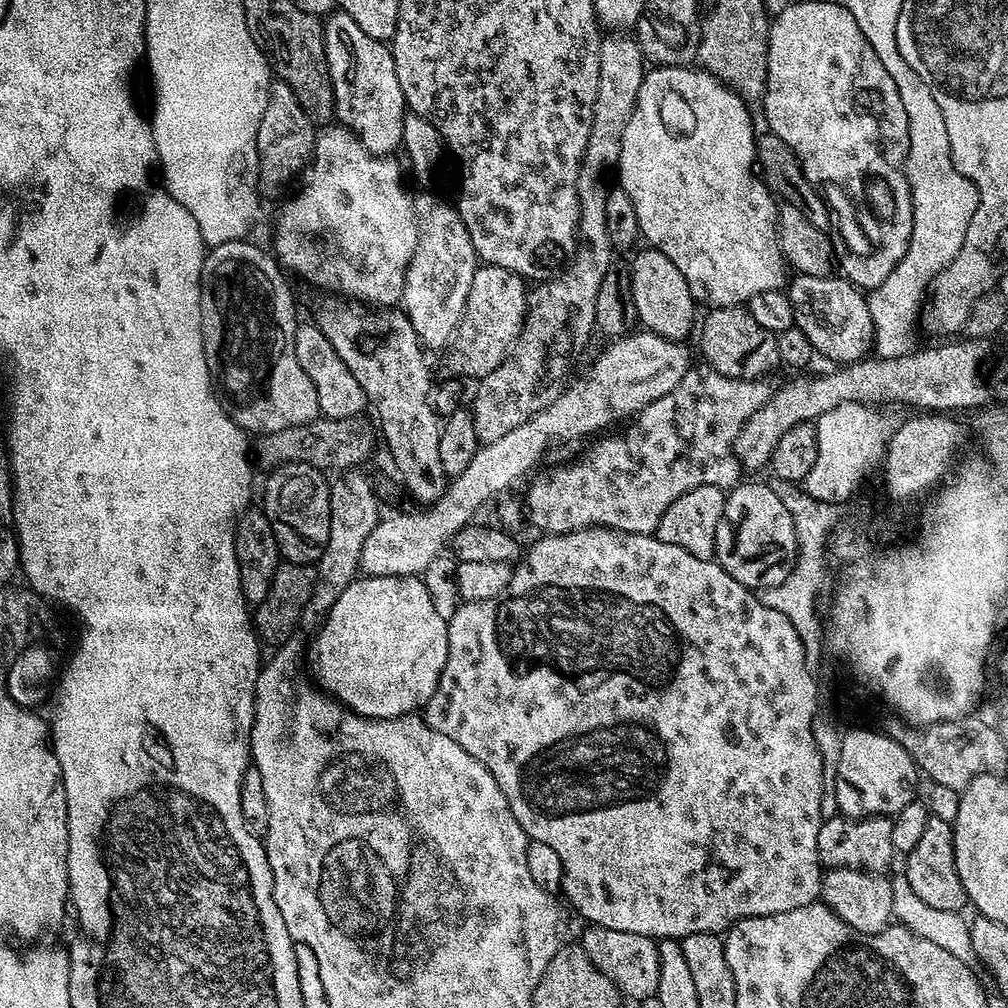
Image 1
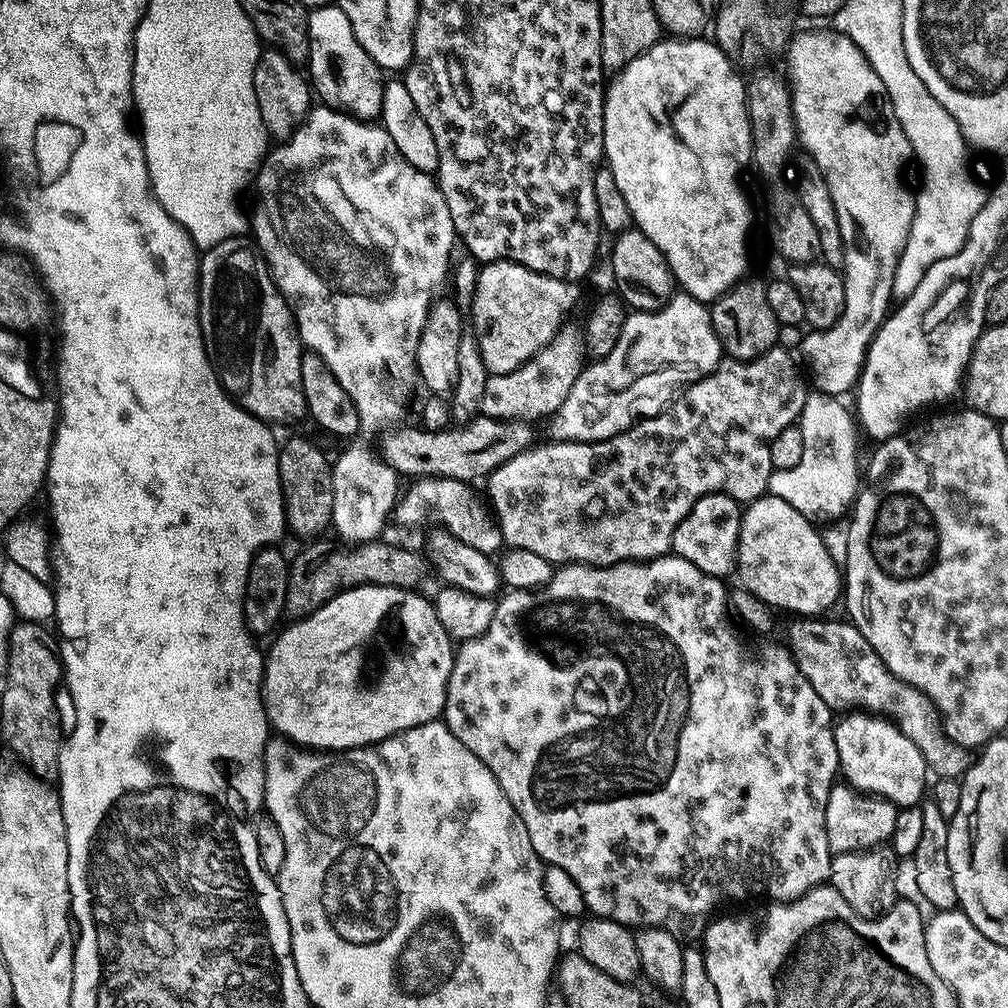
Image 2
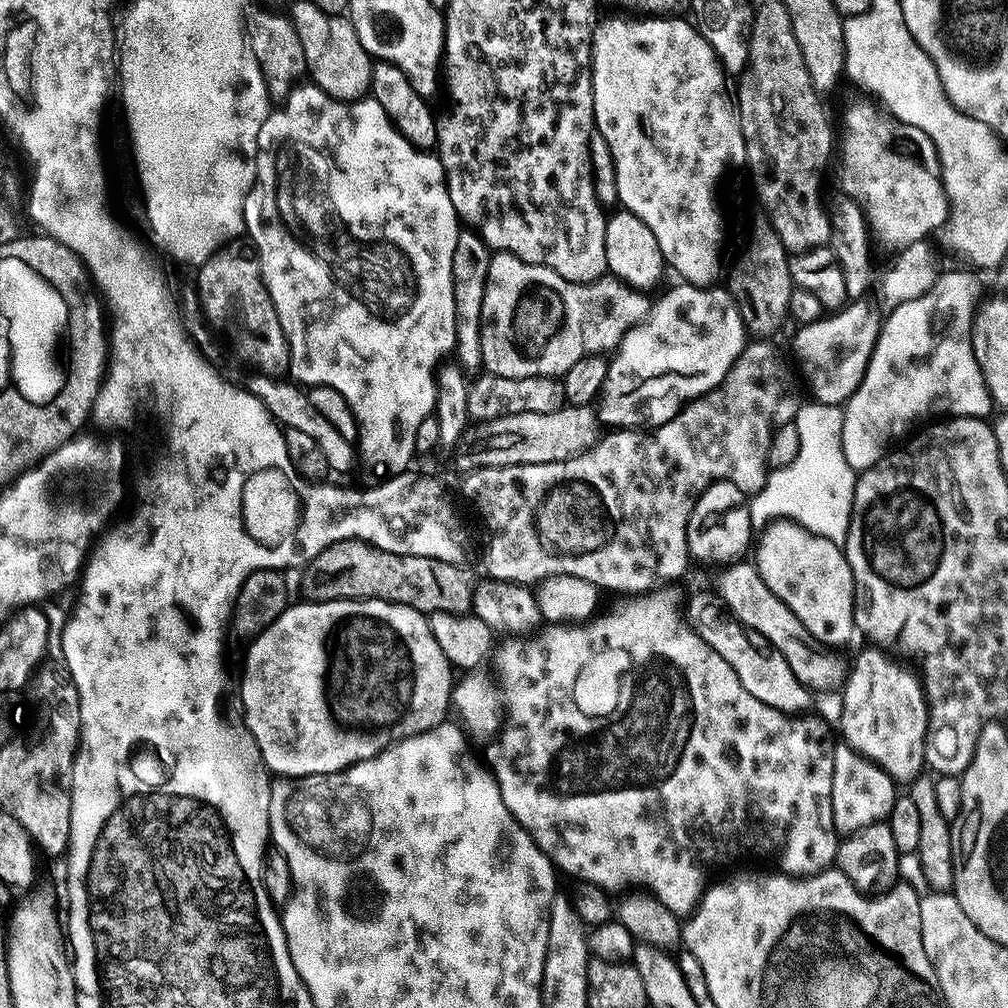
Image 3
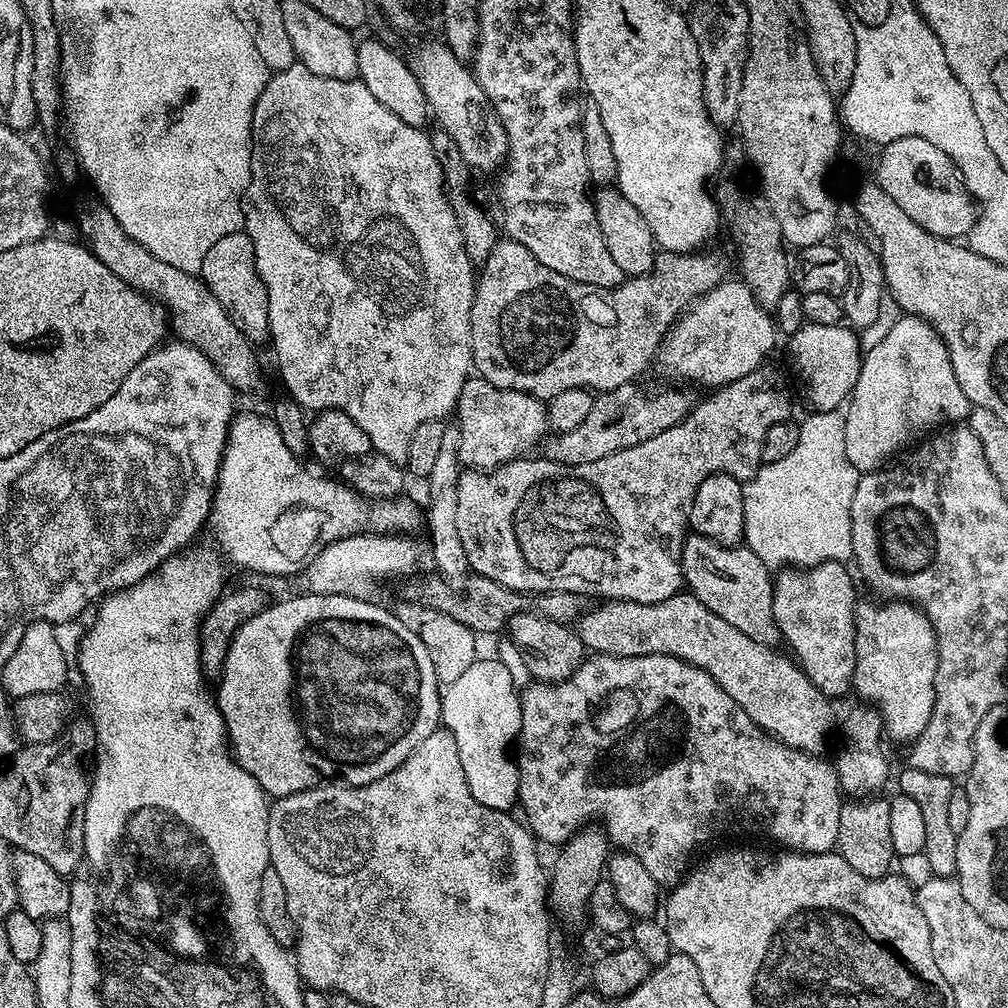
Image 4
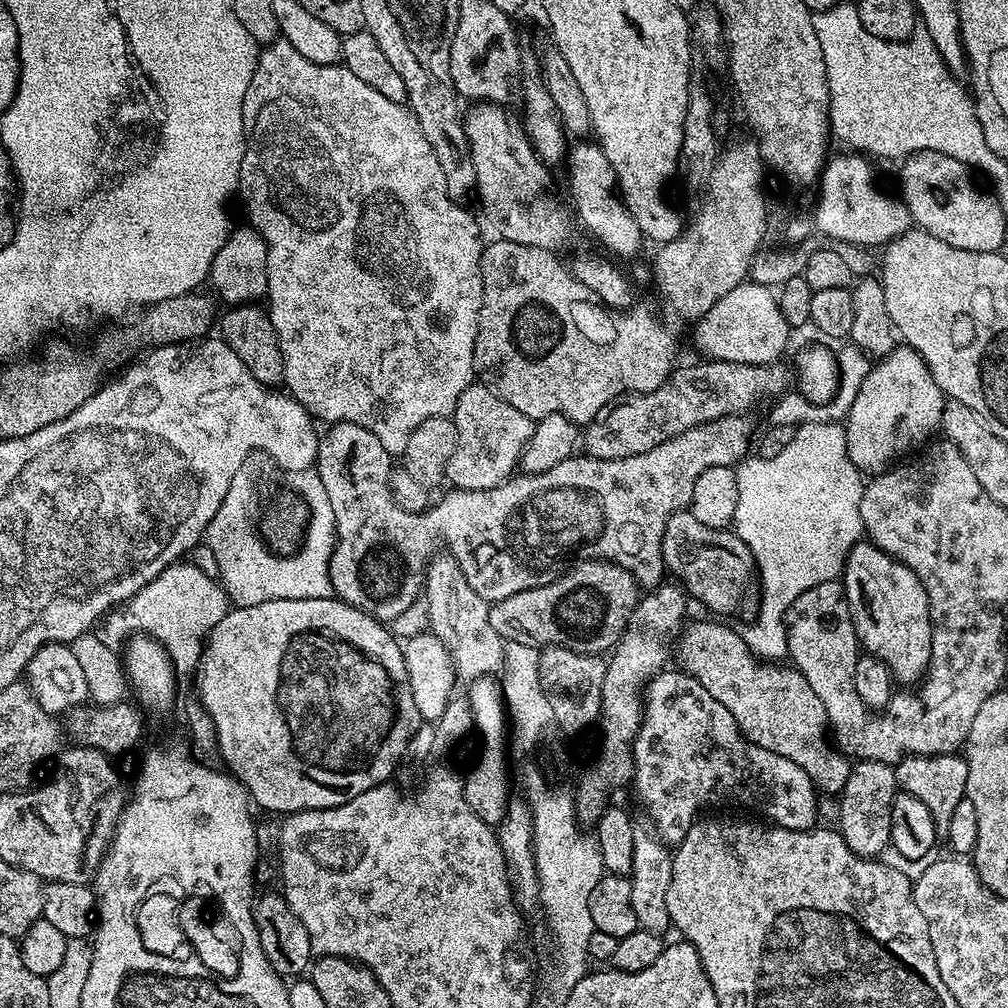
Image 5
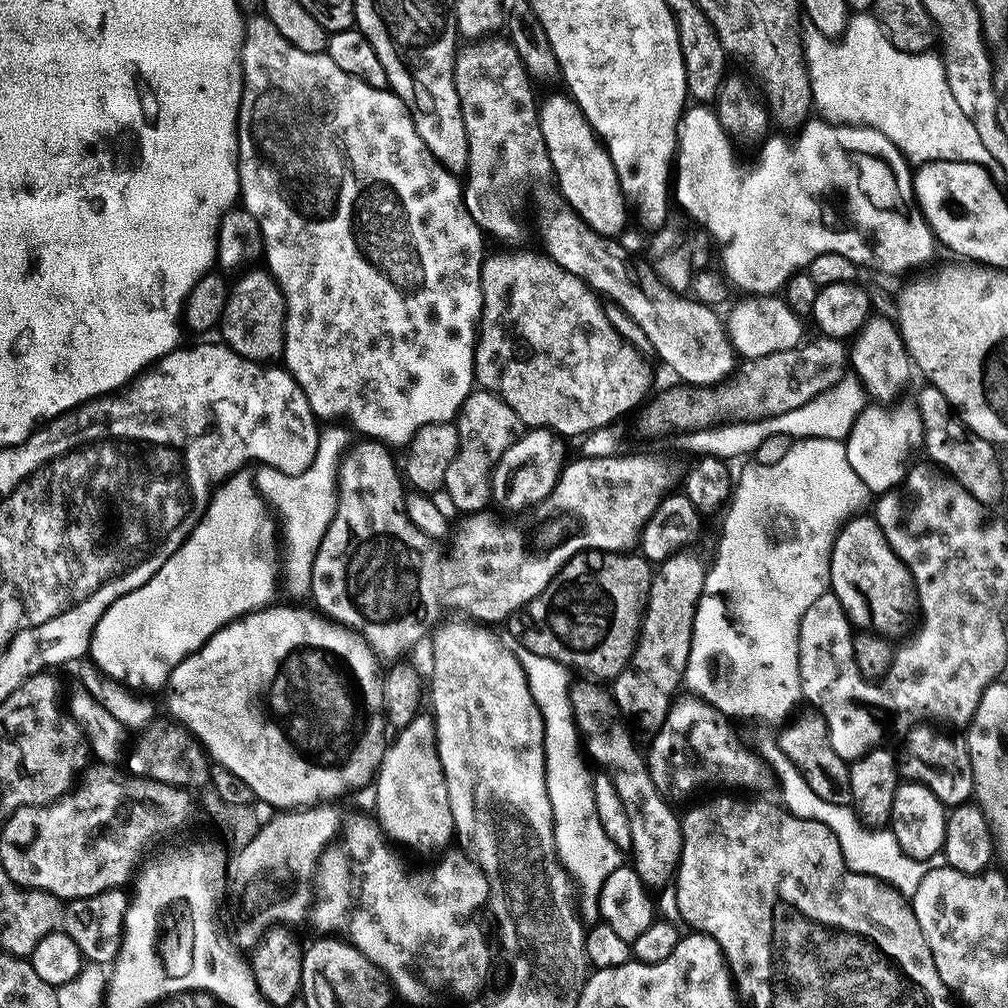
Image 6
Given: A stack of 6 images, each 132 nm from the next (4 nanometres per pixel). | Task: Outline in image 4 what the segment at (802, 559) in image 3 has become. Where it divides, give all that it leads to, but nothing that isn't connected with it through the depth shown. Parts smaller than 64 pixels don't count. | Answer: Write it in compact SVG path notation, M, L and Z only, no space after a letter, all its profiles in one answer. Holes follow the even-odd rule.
M831 560L825 564L815 564L813 568L784 570L777 575L780 576L777 580L775 577L772 590L774 622L779 624L785 633L816 632L816 636L792 636L788 644L792 647L791 655L798 661L799 667L803 668L804 673L812 679L812 685L829 698L835 698L844 691L849 691L852 688L852 676L856 673L854 638L858 595L856 596L856 588L852 585L853 573L851 571L848 573L844 568L847 567L841 561Z

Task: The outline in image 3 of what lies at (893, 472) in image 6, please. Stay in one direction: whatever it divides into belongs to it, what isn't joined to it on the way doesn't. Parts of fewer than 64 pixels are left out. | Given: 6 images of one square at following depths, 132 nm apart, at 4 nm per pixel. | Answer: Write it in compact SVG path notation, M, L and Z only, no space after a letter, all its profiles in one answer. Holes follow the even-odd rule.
M941 271L939 275L937 275L933 285L930 286L924 294L918 298L914 298L913 301L903 303L902 306L898 306L897 309L894 309L894 311L887 313L887 315L883 317L880 325L880 333L876 339L876 345L872 351L872 357L868 363L866 374L862 378L858 390L854 390L854 394L849 398L848 403L843 405L842 454L846 454L846 462L850 462L850 466L857 474L865 472L868 468L872 468L883 456L888 455L890 449L897 443L895 440L898 439L911 424L918 423L923 416L932 416L928 418L951 418L954 416L978 416L984 418L989 415L987 412L990 411L991 408L994 408L992 393L988 390L988 383L984 380L982 370L976 361L976 352L972 348L972 322L976 318L978 305L982 300L982 295L980 296L980 280L975 276L977 273L975 271L972 272Z

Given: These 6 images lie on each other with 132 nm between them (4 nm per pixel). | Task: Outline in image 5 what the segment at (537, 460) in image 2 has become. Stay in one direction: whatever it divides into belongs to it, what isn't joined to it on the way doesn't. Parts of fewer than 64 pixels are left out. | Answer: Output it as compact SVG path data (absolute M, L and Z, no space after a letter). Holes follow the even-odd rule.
M744 414L734 416L723 416L714 422L706 422L702 426L694 426L658 446L654 450L646 450L646 454L634 454L630 458L621 460L593 460L584 454L576 454L571 458L558 462L545 472L529 472L527 474L516 474L504 481L504 483L487 488L486 490L448 490L444 496L444 501L436 508L436 520L439 535L448 543L447 551L458 562L466 582L470 582L470 590L478 594L485 602L495 602L502 598L510 598L510 594L518 594L522 590L537 588L543 584L549 584L557 580L566 569L582 560L606 560L625 568L628 573L636 580L641 589L651 590L659 588L666 576L664 558L662 556L662 538L666 530L666 522L676 512L685 511L691 505L692 495L694 494L694 482L698 482L698 474L703 474L705 470L710 470L710 466L726 466L731 468L739 465L741 461L749 455L750 441L752 436L752 424L748 421L749 417Z

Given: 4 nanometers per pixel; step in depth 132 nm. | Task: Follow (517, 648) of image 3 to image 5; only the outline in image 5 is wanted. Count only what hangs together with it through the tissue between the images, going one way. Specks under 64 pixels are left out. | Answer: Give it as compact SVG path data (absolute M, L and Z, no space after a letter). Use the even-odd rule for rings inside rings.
M665 670L659 672L658 675L653 676L648 682L647 689L642 697L644 718L640 721L638 747L634 752L634 764L636 760L636 792L640 795L641 802L648 807L649 818L656 823L656 828L654 827L655 835L659 836L660 839L669 846L679 846L701 815L700 807L702 807L707 800L716 808L722 807L723 804L741 804L744 808L757 808L757 810L765 816L763 819L771 822L777 828L789 828L790 830L807 832L809 828L813 827L813 825L817 823L816 796L818 797L818 789L806 774L806 770L802 770L802 766L790 762L790 758L779 756L770 750L766 750L762 746L751 743L748 737L741 732L738 725L734 722L730 710L726 710L726 706L722 706L722 702L718 702L718 698L711 696L710 690L706 690L706 686L702 686L693 676L688 675L688 673L683 670L672 671L673 670Z

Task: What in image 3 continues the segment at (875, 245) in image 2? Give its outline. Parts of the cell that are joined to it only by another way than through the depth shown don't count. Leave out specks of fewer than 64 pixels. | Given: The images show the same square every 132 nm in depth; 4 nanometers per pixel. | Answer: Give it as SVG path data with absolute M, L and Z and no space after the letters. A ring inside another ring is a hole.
M852 104L844 112L844 133L838 136L838 188L864 212L875 243L877 240L884 248L901 250L925 239L930 228L937 229L947 219L940 159L930 138L918 126L903 124L872 104ZM864 298L853 299L835 314L825 315L812 324L800 326L790 341L790 347L796 351L795 363L799 375L806 388L808 383L812 391L811 399L817 404L847 404L866 374L881 325L878 316L876 320L877 309L872 309L866 301Z

